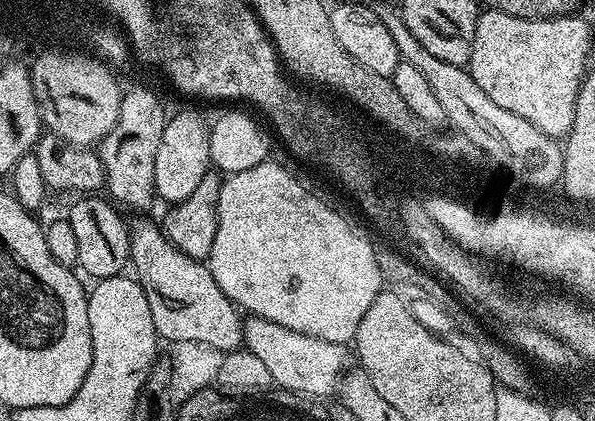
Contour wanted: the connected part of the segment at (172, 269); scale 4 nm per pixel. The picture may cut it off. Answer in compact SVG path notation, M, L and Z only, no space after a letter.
M153 221L132 222L129 235L129 260L132 272L141 282L147 295L147 307L151 307L151 319L157 328L158 338L169 340L169 343L184 341L191 344L209 344L218 348L223 354L231 353L243 345L243 317L236 305L215 283L208 264L196 257L188 257L180 253L170 243L164 228Z

